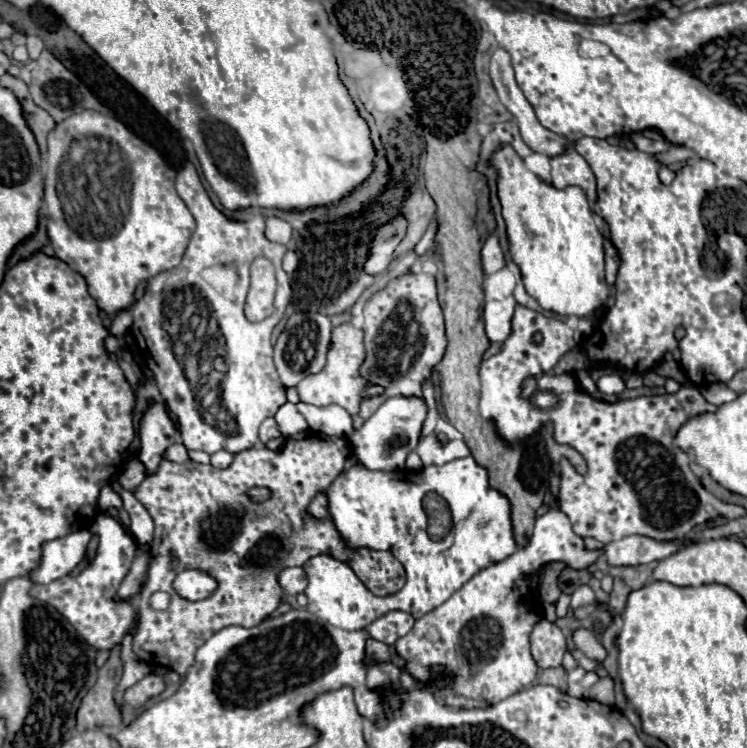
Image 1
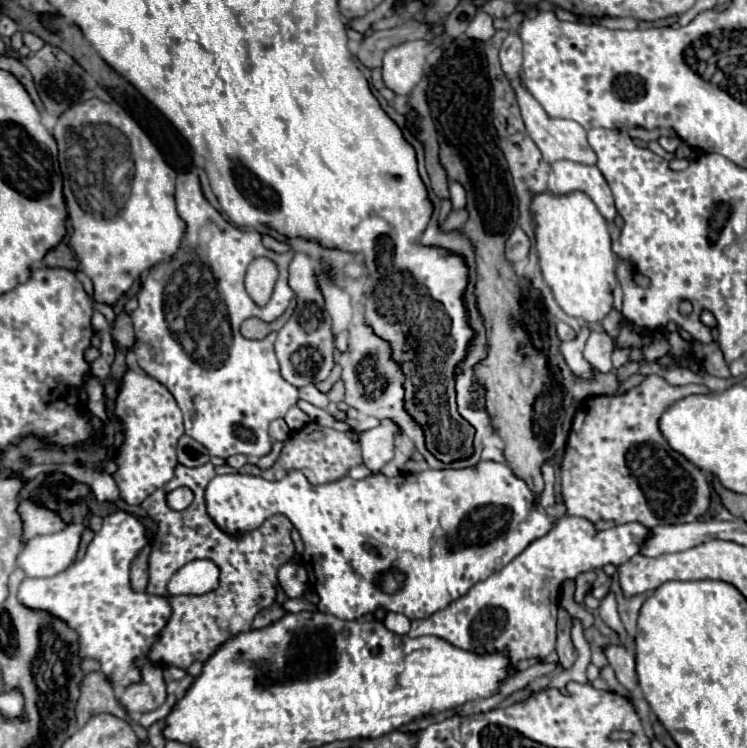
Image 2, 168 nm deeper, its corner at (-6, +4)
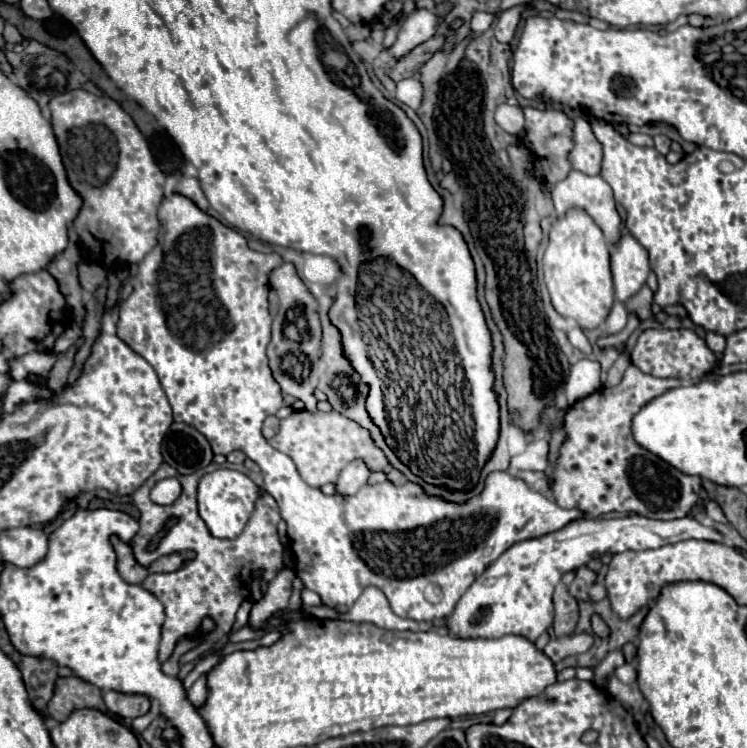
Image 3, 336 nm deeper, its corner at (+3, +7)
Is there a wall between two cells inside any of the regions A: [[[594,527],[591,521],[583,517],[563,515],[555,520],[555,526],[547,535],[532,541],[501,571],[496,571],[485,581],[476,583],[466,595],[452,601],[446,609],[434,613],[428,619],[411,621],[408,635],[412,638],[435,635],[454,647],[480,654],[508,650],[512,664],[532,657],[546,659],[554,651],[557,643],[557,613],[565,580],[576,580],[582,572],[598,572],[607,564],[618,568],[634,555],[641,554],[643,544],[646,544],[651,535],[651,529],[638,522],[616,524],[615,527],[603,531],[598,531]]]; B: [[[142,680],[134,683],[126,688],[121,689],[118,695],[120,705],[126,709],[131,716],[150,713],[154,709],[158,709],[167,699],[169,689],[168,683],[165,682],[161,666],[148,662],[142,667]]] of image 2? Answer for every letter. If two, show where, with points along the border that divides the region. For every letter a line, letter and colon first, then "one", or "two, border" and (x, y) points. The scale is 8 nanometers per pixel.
A: one
B: one

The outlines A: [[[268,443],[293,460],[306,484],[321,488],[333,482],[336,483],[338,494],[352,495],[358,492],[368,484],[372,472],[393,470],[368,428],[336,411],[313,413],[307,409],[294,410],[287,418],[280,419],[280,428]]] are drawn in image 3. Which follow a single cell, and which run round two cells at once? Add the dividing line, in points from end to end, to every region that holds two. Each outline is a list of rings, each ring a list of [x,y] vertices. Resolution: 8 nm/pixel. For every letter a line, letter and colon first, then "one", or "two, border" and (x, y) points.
A: two, border (372, 471), (361, 458), (352, 459), (342, 468), (335, 480), (336, 482)

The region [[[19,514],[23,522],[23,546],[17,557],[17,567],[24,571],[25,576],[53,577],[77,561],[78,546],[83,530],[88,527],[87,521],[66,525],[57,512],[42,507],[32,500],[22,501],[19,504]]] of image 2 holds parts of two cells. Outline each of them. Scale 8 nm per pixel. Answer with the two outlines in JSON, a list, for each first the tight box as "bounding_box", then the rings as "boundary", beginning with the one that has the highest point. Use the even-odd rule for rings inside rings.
[{"bounding_box":[19,501,66,542],"boundary":[[[22,501],[19,514],[23,522],[22,542],[33,539],[37,535],[46,535],[62,531],[66,524],[55,511],[42,507],[36,502]]]},{"bounding_box":[17,521,87,578],"boundary":[[[87,521],[68,524],[62,531],[37,535],[23,542],[17,567],[29,578],[53,577],[77,561],[78,546]]]}]

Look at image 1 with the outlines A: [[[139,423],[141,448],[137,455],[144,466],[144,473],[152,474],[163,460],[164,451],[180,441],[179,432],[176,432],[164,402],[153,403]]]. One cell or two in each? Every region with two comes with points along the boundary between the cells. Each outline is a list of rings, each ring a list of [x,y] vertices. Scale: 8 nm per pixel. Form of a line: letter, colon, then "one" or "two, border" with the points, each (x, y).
A: one

